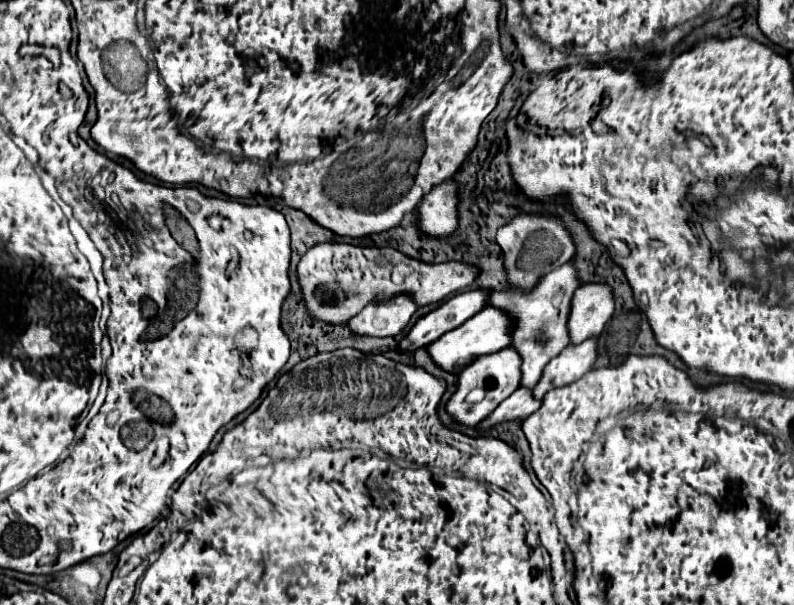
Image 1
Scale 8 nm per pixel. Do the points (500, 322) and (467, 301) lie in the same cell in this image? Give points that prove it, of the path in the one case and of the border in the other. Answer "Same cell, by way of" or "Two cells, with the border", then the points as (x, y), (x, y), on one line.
Two cells, with the border (443, 333), (459, 327), (467, 319), (471, 319), (473, 315), (477, 315), (479, 311), (488, 307), (488, 305)

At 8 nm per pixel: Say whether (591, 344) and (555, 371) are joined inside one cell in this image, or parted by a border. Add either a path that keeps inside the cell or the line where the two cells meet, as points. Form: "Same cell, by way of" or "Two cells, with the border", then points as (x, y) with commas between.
Same cell, by way of (572, 361)

